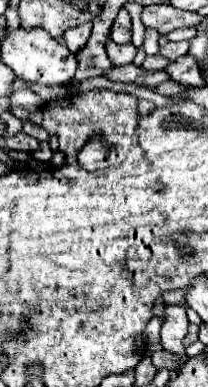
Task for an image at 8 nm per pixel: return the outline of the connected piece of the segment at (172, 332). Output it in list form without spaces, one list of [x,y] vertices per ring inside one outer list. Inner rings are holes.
[[[166,306],[166,318],[162,322],[162,346],[166,352],[176,356],[178,370],[188,362],[184,336],[188,334],[188,318],[184,306]]]

